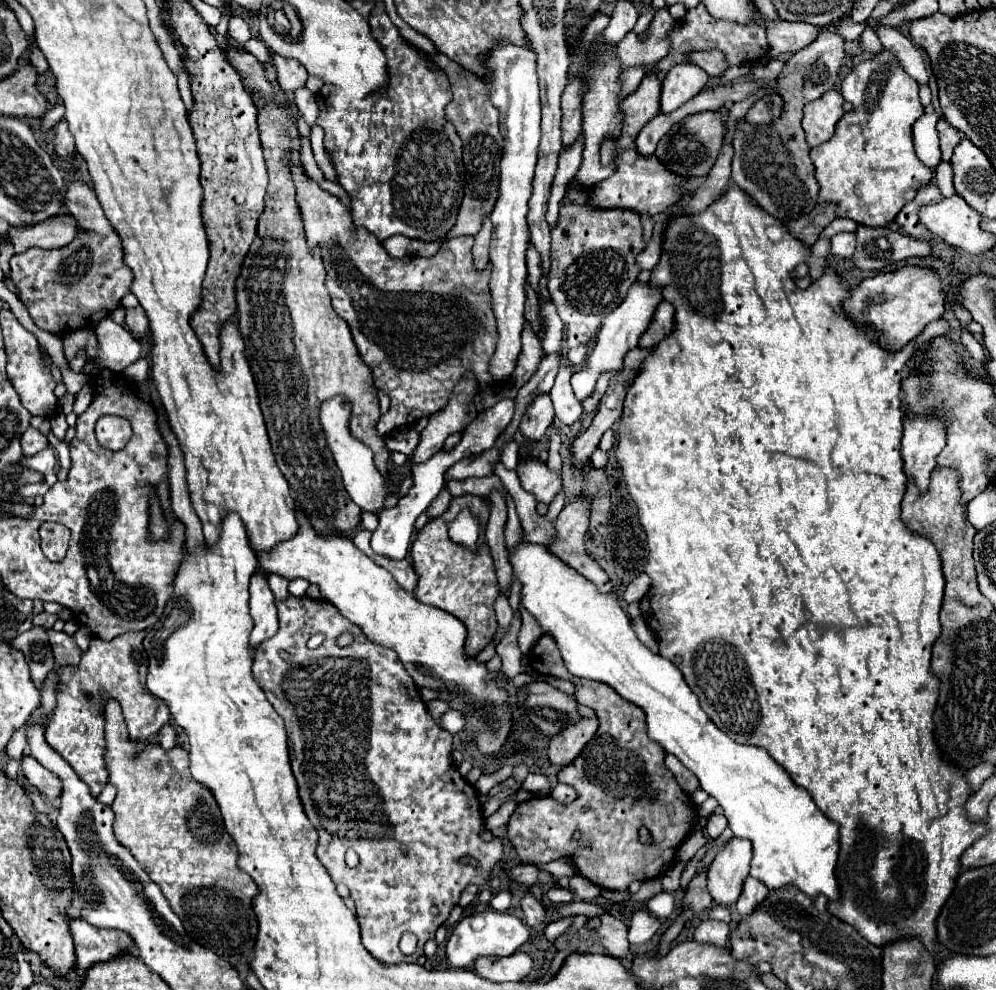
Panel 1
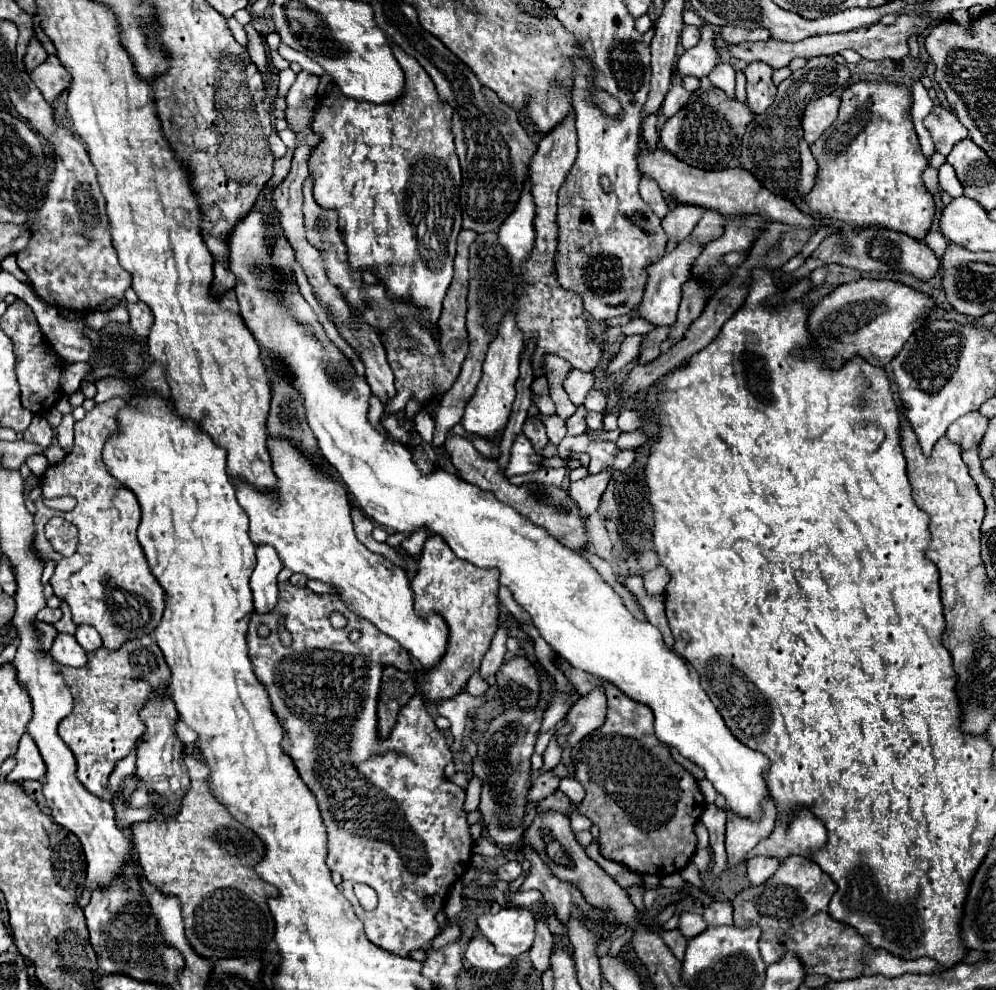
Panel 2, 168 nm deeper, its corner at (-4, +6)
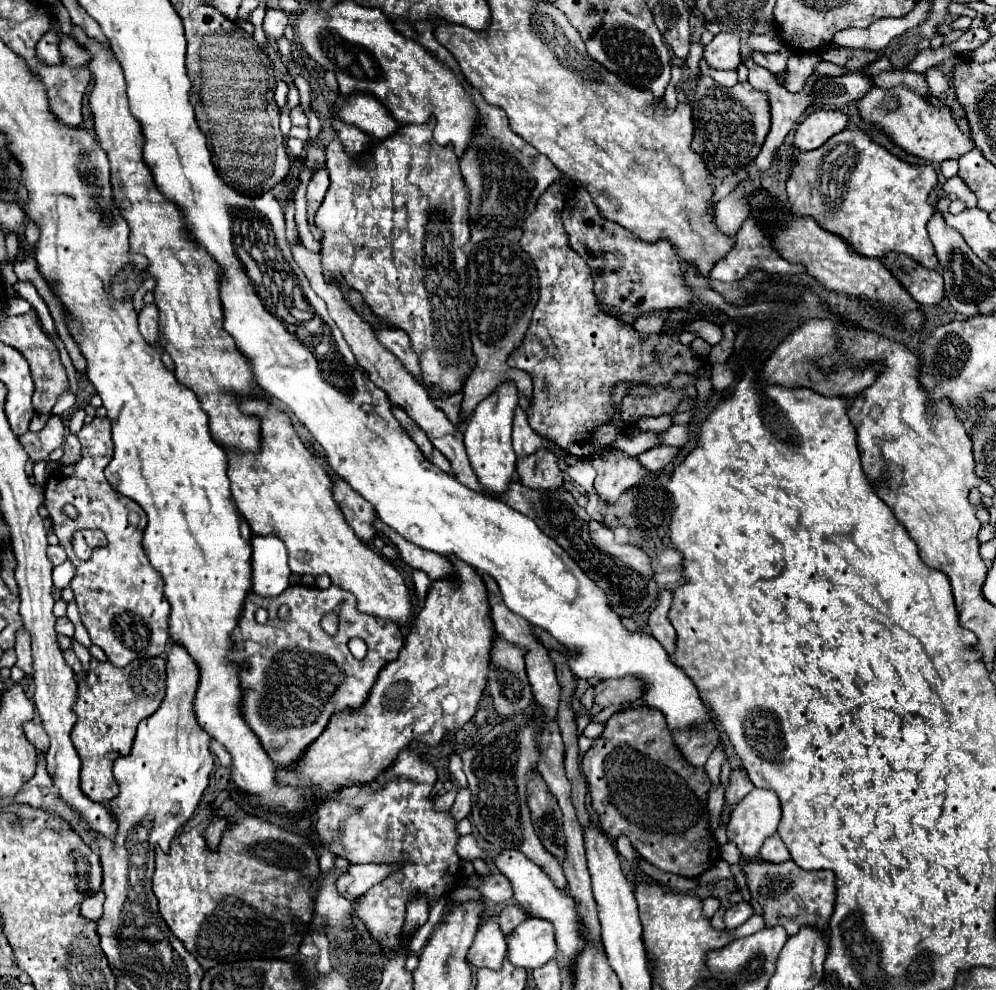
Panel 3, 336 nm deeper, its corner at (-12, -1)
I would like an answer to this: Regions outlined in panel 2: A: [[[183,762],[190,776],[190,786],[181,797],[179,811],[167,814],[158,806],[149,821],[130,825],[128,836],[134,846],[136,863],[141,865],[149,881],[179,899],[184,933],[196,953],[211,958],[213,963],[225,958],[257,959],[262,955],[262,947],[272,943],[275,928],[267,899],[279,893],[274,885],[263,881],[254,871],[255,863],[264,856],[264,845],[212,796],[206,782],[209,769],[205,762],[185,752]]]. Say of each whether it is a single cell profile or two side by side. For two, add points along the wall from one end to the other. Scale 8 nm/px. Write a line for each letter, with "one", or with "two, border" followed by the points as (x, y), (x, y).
A: one

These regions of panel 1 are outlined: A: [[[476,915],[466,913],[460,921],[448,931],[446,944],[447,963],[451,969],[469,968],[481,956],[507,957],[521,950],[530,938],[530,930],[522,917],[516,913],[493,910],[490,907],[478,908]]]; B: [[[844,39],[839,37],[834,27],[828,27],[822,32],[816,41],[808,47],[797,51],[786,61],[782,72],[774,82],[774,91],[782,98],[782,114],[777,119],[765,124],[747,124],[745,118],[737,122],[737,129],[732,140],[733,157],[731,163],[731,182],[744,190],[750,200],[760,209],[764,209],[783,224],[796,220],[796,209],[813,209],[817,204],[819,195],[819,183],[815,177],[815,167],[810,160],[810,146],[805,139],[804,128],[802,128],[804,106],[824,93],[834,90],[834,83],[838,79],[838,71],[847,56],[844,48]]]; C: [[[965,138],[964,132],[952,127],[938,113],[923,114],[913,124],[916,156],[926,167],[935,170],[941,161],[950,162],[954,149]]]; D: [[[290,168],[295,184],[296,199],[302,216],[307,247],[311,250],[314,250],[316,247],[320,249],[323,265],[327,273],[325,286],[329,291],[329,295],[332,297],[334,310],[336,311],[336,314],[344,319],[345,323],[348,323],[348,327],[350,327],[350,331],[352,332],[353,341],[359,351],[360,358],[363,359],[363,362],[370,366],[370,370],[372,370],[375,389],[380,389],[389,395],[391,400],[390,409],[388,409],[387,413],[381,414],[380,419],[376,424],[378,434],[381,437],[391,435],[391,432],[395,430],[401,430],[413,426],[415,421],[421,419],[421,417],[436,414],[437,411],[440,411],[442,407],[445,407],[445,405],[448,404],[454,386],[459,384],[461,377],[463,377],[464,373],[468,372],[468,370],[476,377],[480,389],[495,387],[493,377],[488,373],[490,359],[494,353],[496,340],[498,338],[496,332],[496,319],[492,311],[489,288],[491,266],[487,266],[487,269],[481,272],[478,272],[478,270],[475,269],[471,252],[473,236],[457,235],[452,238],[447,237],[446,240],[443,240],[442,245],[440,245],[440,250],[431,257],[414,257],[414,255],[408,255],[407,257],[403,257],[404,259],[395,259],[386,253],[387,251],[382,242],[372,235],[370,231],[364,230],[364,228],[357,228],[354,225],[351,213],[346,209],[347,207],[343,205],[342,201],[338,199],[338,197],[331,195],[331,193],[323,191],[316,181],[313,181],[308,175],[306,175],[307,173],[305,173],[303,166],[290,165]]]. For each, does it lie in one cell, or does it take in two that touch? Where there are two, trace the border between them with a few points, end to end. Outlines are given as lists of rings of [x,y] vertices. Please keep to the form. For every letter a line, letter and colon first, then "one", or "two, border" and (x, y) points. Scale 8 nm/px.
A: one
B: one
C: two, border (941, 118), (936, 124), (941, 160)
D: one

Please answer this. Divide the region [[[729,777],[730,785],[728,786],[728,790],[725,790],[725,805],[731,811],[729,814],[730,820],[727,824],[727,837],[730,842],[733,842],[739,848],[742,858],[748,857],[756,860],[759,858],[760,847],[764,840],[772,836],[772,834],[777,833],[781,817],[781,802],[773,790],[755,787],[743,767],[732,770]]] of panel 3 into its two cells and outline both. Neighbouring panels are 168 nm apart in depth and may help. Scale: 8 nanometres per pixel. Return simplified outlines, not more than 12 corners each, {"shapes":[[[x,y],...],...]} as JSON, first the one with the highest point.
{"shapes":[[[743,767],[732,770],[725,805],[734,811],[755,786]],[[754,787],[729,815],[728,840],[756,860],[777,833],[781,802]]]}

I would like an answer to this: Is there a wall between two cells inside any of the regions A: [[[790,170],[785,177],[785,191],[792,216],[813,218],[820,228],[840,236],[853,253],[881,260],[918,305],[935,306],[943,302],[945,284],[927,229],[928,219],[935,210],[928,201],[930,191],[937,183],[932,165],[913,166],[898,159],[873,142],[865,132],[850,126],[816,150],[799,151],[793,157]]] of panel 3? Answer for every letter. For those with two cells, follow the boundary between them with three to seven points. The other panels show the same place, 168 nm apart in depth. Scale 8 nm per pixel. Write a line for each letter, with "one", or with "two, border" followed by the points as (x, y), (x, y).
A: two, border (880, 259), (889, 252), (896, 252), (907, 255), (929, 269), (938, 269)

